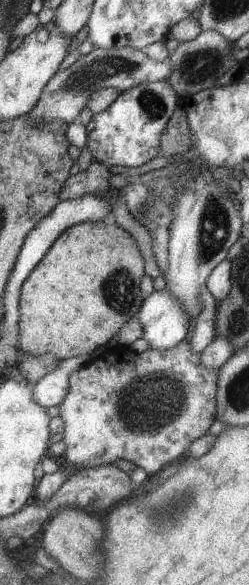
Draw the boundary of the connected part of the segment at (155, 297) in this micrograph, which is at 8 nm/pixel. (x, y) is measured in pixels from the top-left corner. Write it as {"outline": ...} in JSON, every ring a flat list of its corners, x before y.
{"outline":[[165,288,148,293,137,312,143,338,149,348,165,350,188,338,193,320,185,314,181,300,173,298]]}

